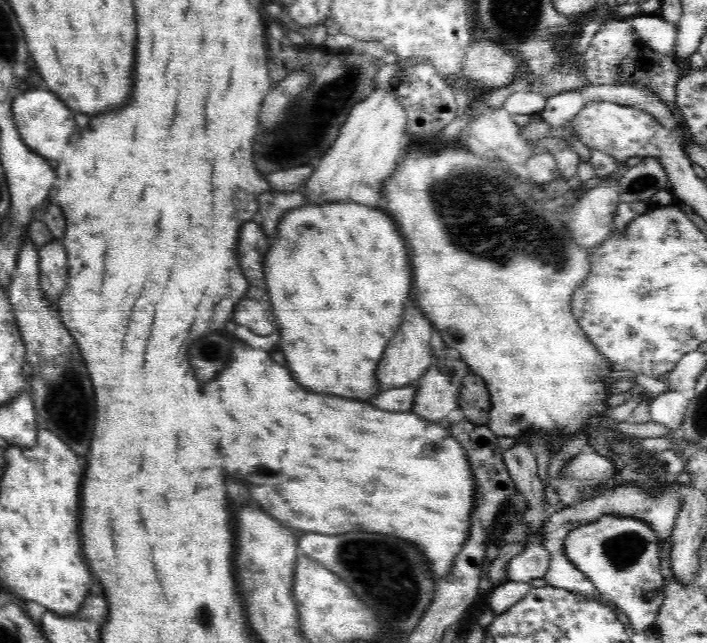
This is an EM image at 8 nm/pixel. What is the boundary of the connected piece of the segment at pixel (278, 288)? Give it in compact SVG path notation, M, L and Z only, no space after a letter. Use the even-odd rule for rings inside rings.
M352 202L306 206L288 212L280 220L278 240L282 242L274 242L270 254L266 254L264 274L268 278L268 292L272 296L270 302L276 310L276 322L278 326L284 326L282 330L286 332L280 334L280 350L290 366L292 378L302 388L316 394L330 394L354 400L368 400L376 396L380 390L374 372L378 360L382 358L388 346L388 340L402 324L402 320L398 318L402 318L404 300L410 296L412 288L412 268L408 264L406 242L400 238L392 220L386 214Z

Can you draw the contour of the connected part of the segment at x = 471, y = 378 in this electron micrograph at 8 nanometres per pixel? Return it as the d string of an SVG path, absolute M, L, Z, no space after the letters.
M470 372L462 380L458 404L468 422L478 426L488 424L491 409L490 399L487 385L480 376Z

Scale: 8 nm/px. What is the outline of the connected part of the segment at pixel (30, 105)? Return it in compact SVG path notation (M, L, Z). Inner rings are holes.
M26 88L12 100L12 119L20 133L20 138L36 155L44 158L62 158L70 146L70 138L76 134L74 114L50 92L50 90L30 90Z

